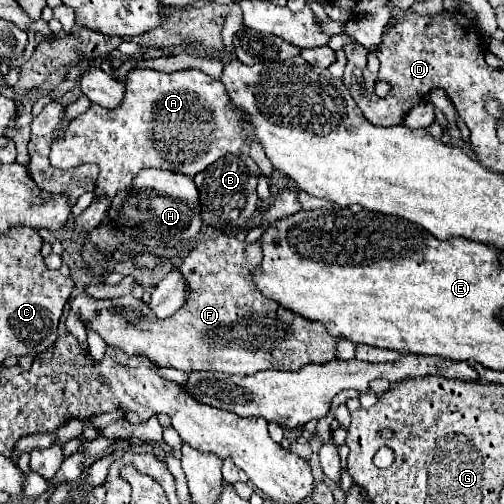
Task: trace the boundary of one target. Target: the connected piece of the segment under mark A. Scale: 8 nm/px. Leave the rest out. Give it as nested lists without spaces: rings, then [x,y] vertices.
[[[138,68],[134,72],[128,72],[126,76],[126,96],[122,104],[114,110],[104,110],[102,106],[92,104],[82,116],[74,118],[66,134],[52,144],[50,162],[52,166],[62,170],[80,166],[84,162],[98,164],[100,176],[94,194],[96,196],[106,194],[110,198],[114,198],[120,190],[128,190],[128,186],[132,186],[132,180],[144,168],[164,168],[170,172],[196,176],[198,172],[206,170],[210,164],[214,164],[218,158],[226,154],[248,154],[258,164],[260,174],[270,178],[272,164],[264,156],[264,150],[256,144],[248,146],[244,142],[244,136],[240,136],[238,122],[242,116],[244,114],[230,104],[224,86],[200,70],[182,70],[182,72],[166,74],[158,70]]]

